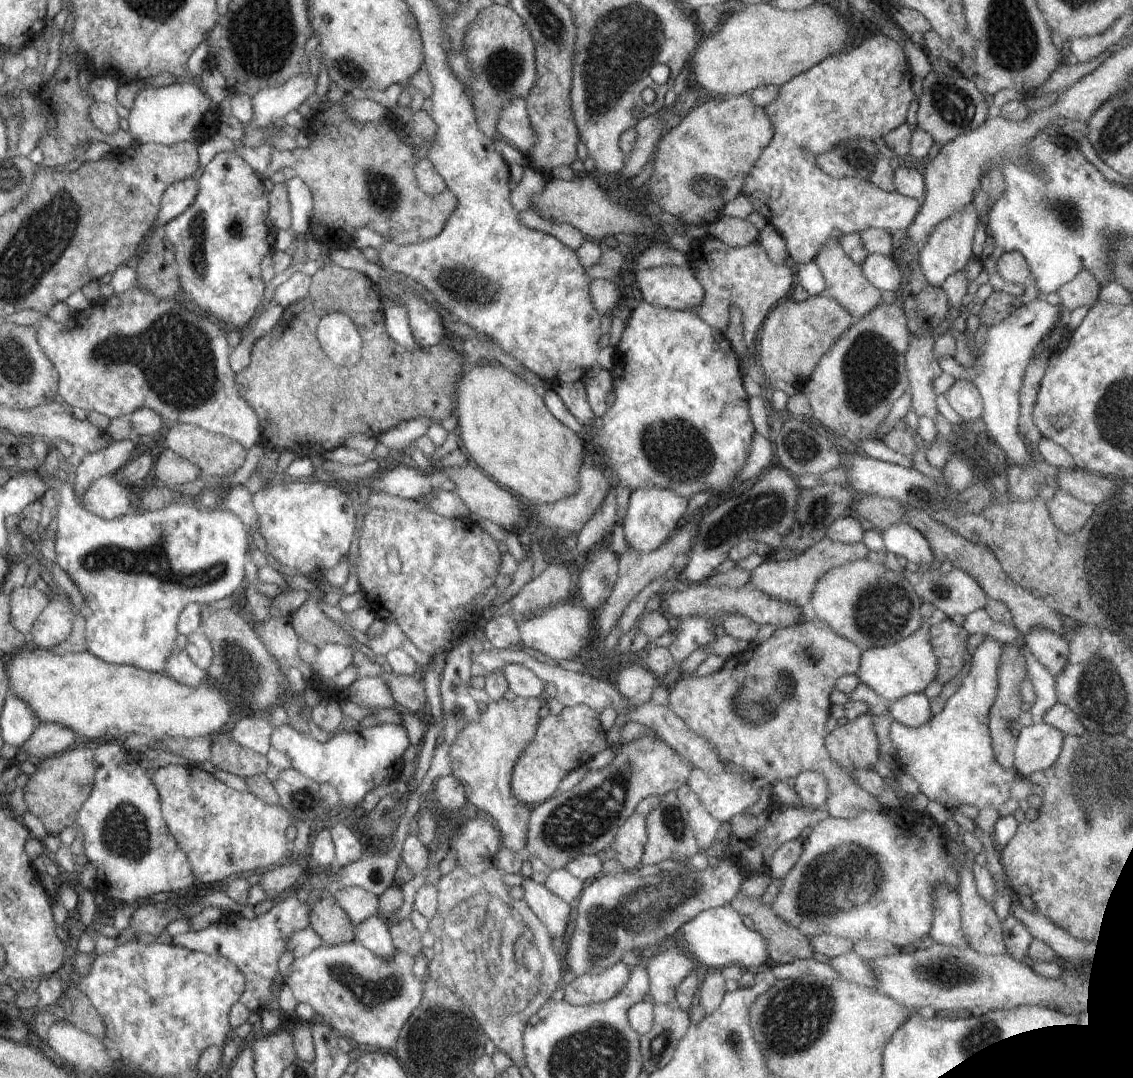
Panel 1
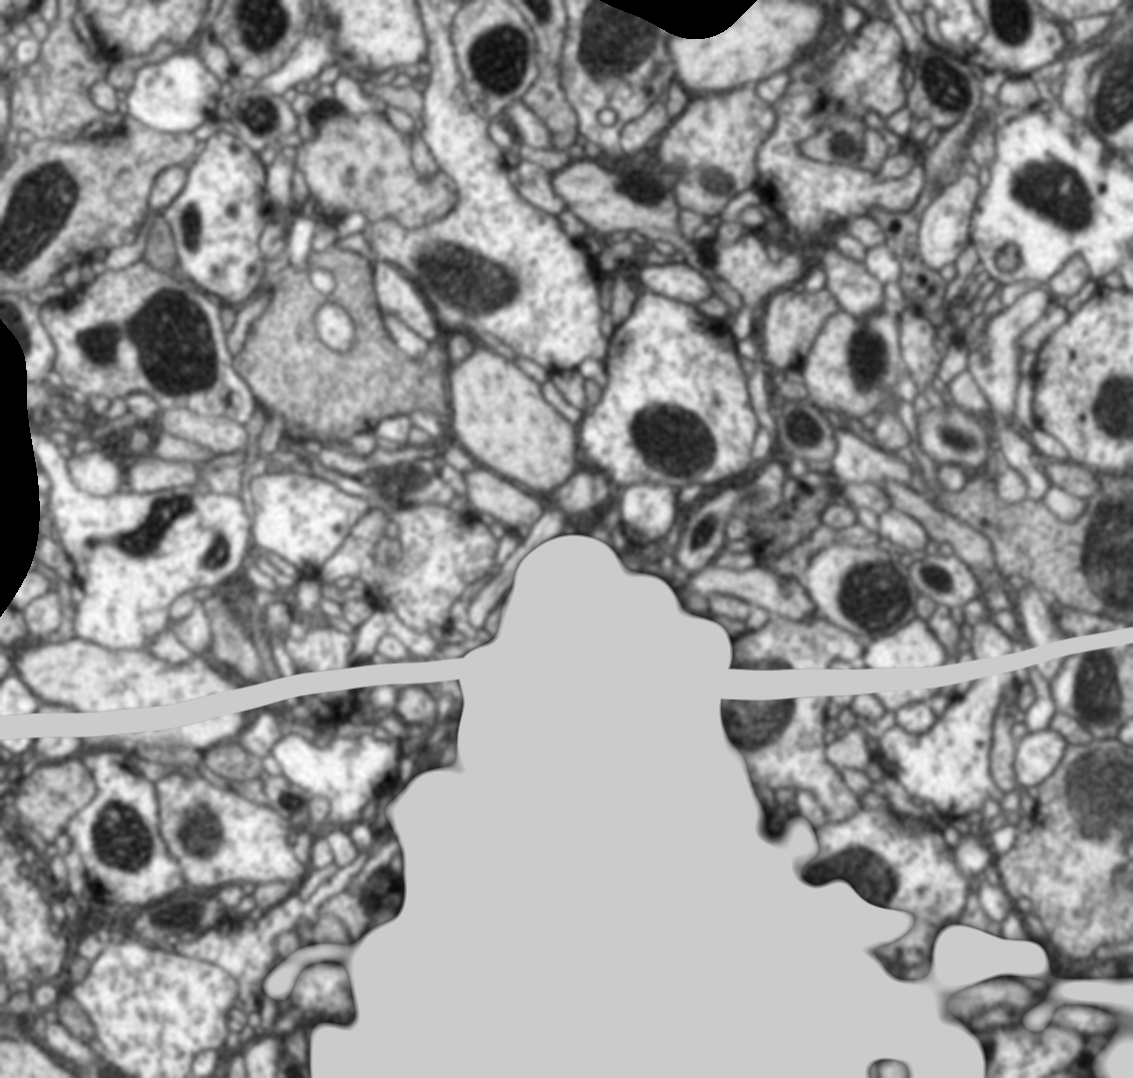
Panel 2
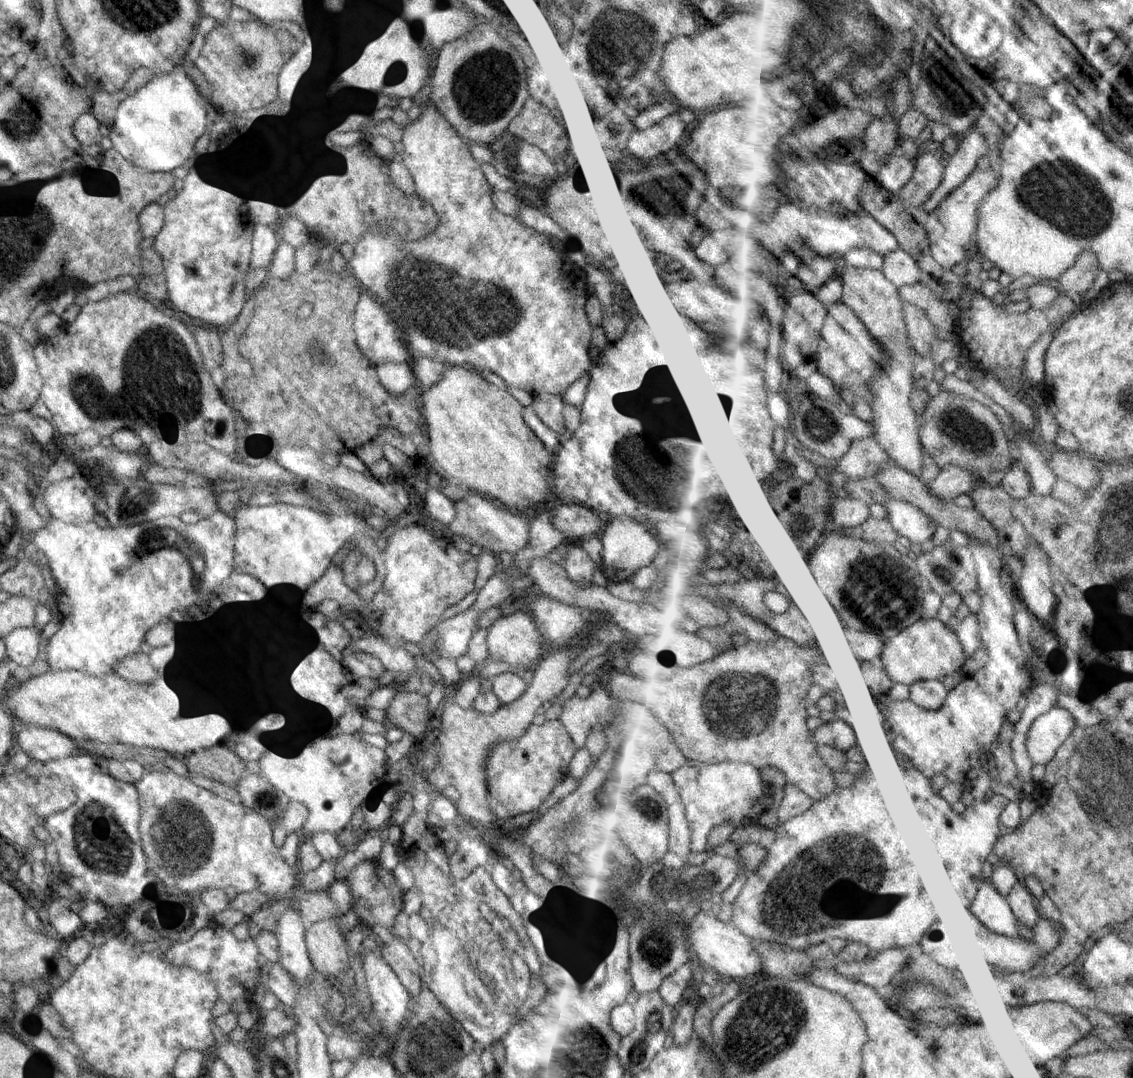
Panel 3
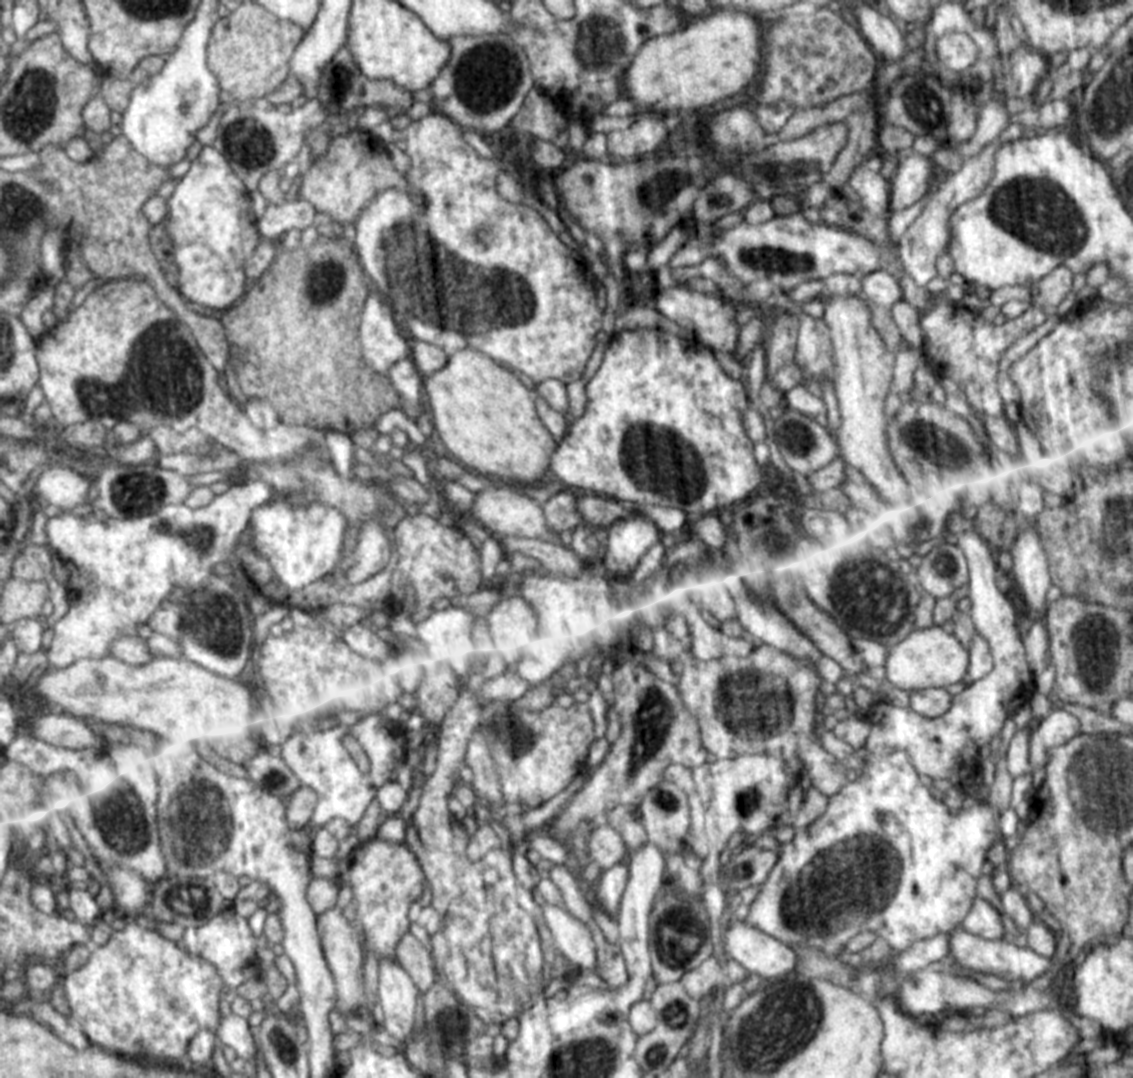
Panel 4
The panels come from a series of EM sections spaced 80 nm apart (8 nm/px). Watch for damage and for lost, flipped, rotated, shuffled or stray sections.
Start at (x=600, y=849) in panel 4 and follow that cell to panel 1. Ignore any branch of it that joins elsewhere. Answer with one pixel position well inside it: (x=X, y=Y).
(x=629, y=844)

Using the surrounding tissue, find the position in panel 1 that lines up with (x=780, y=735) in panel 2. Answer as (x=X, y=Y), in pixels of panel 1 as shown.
(x=779, y=722)

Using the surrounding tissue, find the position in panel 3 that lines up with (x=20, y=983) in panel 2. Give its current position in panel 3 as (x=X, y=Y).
(x=8, y=989)

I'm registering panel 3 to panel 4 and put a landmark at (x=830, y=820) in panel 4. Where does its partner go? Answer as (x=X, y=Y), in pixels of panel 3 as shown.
(x=809, y=823)

